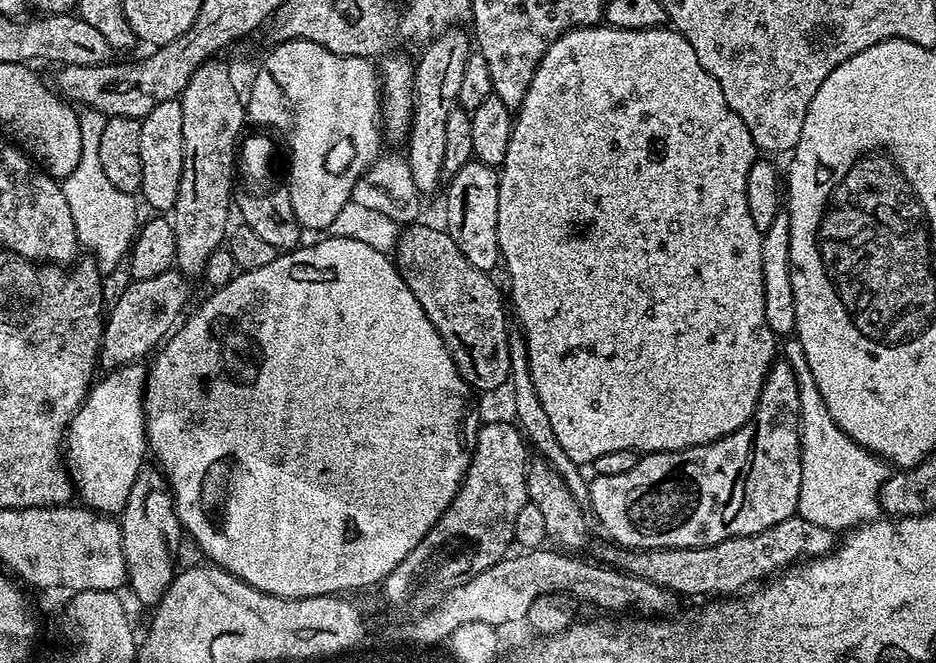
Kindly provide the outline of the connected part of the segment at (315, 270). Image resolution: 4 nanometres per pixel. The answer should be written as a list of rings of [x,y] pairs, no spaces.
[[[328,236],[317,244],[305,243],[291,250],[281,251],[270,262],[270,266],[258,266],[241,271],[226,286],[215,289],[209,300],[204,300],[200,308],[193,307],[190,315],[167,337],[166,343],[155,353],[154,359],[148,368],[148,382],[144,389],[144,419],[148,426],[148,447],[151,455],[156,455],[155,463],[159,465],[168,483],[172,485],[172,497],[176,499],[176,513],[180,519],[181,529],[192,535],[192,540],[209,556],[207,558],[213,565],[226,569],[234,574],[239,580],[245,580],[250,586],[254,586],[260,592],[269,592],[271,596],[278,598],[310,598],[311,596],[335,596],[337,594],[356,594],[359,588],[368,588],[371,584],[379,585],[426,538],[426,534],[442,518],[444,511],[454,502],[458,494],[460,484],[464,481],[466,470],[472,461],[472,451],[476,445],[476,434],[480,431],[482,423],[477,405],[474,403],[473,389],[460,377],[460,372],[454,366],[454,358],[450,358],[450,350],[442,342],[438,330],[434,330],[434,322],[426,318],[426,310],[418,306],[418,298],[410,294],[410,286],[400,276],[395,263],[385,253],[374,250],[374,246],[366,246],[366,242],[354,242],[354,238],[338,238]]]

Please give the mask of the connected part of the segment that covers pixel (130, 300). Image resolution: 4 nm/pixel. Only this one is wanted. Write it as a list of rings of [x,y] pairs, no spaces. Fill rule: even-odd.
[[[179,270],[158,274],[155,278],[132,280],[129,288],[117,298],[116,305],[113,308],[111,305],[107,313],[104,337],[100,343],[99,367],[115,370],[143,361],[143,356],[151,357],[165,343],[166,337],[185,315],[189,307],[188,284],[189,277],[183,276]]]

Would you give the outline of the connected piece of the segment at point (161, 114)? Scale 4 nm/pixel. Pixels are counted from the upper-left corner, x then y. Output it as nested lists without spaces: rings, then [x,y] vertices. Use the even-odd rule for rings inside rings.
[[[179,99],[167,100],[150,114],[146,114],[140,121],[142,139],[140,139],[140,152],[142,153],[142,182],[139,195],[156,214],[168,214],[173,211],[178,202],[178,186],[182,183],[182,106]]]

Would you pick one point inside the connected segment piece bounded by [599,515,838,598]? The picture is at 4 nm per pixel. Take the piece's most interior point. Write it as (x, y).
(721, 571)

